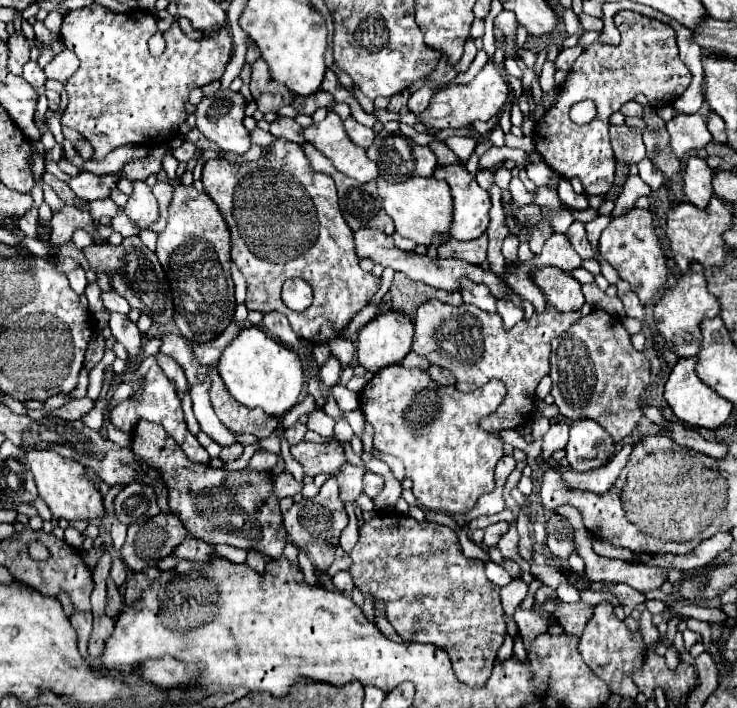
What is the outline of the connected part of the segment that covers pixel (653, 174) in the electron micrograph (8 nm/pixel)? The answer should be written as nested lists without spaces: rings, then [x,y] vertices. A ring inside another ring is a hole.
[[[642,159],[642,161],[638,163],[638,169],[640,169],[640,177],[642,177],[642,181],[644,181],[652,191],[656,191],[656,189],[664,183],[662,173],[660,173],[648,159]]]

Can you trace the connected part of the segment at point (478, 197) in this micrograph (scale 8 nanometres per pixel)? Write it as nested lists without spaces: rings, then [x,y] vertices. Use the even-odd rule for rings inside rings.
[[[464,165],[436,167],[434,177],[450,185],[454,211],[450,223],[450,237],[468,241],[480,237],[488,227],[490,195],[470,177]]]

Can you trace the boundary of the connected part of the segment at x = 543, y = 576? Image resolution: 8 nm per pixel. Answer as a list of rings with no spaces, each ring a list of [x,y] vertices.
[[[532,565],[529,570],[530,574],[535,578],[542,580],[542,582],[553,589],[557,589],[557,587],[562,583],[567,581],[567,577],[554,570],[553,568],[547,565]]]

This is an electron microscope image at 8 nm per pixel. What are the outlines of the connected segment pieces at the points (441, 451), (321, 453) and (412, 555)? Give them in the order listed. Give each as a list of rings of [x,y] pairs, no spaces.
[[[390,365],[380,369],[368,385],[360,393],[360,409],[368,423],[374,427],[374,449],[380,453],[388,453],[400,457],[406,467],[406,477],[412,479],[412,493],[428,511],[444,511],[444,513],[466,513],[470,505],[478,501],[482,493],[492,493],[496,489],[494,467],[498,459],[504,455],[504,441],[500,435],[488,433],[480,427],[480,419],[494,413],[498,405],[506,397],[506,385],[498,379],[490,379],[484,387],[462,393],[454,385],[444,387],[438,385],[424,369],[420,367],[404,367]]]
[[[300,441],[298,445],[290,447],[290,453],[304,467],[306,475],[310,475],[310,477],[314,477],[318,473],[336,475],[348,463],[344,447],[338,441],[328,441],[328,443]]]
[[[398,513],[374,515],[372,521],[368,521],[368,523],[364,523],[360,527],[360,539],[354,545],[354,549],[350,551],[350,555],[352,555],[352,565],[348,567],[348,573],[352,575],[356,589],[360,589],[362,595],[372,595],[374,599],[382,599],[384,601],[386,619],[392,623],[392,627],[396,629],[396,633],[404,641],[434,643],[438,647],[444,647],[444,651],[450,655],[454,673],[458,675],[458,679],[462,683],[468,683],[468,685],[484,685],[486,683],[486,679],[492,673],[492,665],[496,661],[496,653],[498,653],[498,649],[502,647],[502,643],[506,639],[506,621],[504,621],[504,611],[502,611],[502,605],[500,605],[500,587],[494,585],[492,581],[488,581],[488,577],[484,575],[484,563],[480,559],[468,559],[468,557],[464,557],[462,547],[460,547],[460,541],[458,541],[458,533],[454,529],[450,529],[446,525],[438,525],[434,521],[422,521],[422,523],[418,523],[416,519],[404,517],[404,515],[398,515]]]

